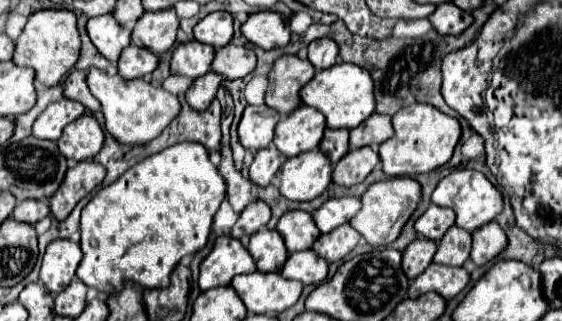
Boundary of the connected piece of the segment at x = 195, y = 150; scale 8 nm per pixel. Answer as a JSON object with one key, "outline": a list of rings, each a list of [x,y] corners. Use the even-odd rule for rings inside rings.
{"outline":[[[177,143],[141,163],[127,169],[115,183],[99,189],[81,211],[81,249],[83,259],[77,277],[87,285],[107,295],[121,291],[125,281],[135,281],[147,289],[161,289],[169,285],[169,275],[181,257],[205,247],[213,215],[225,199],[225,181],[217,167],[209,161],[205,147],[199,143]]]}

